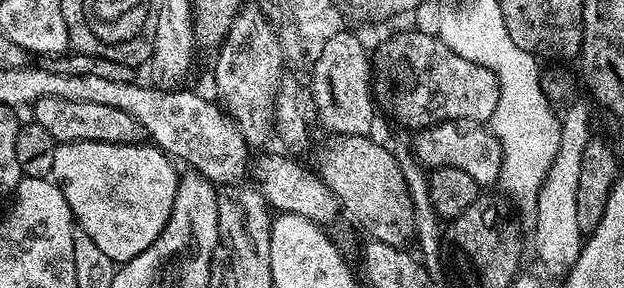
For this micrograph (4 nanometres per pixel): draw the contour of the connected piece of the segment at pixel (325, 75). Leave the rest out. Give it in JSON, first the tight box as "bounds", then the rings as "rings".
{"bounds":[308,29,374,135],"rings":[[[342,29],[324,42],[318,55],[313,56],[314,72],[310,75],[308,90],[313,114],[330,135],[370,135],[374,127],[374,93],[370,89],[370,55],[366,47],[348,29]]]}

